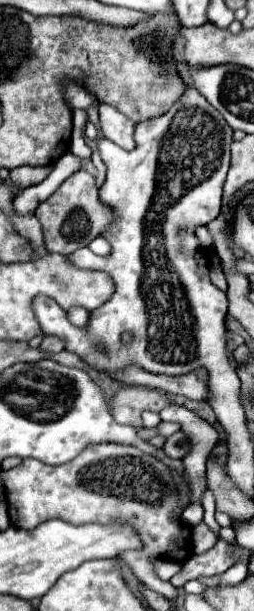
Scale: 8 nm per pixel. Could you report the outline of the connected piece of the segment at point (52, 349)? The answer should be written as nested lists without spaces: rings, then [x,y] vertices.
[[[46,335],[40,345],[40,348],[49,353],[58,353],[65,348],[65,343],[56,336]]]

